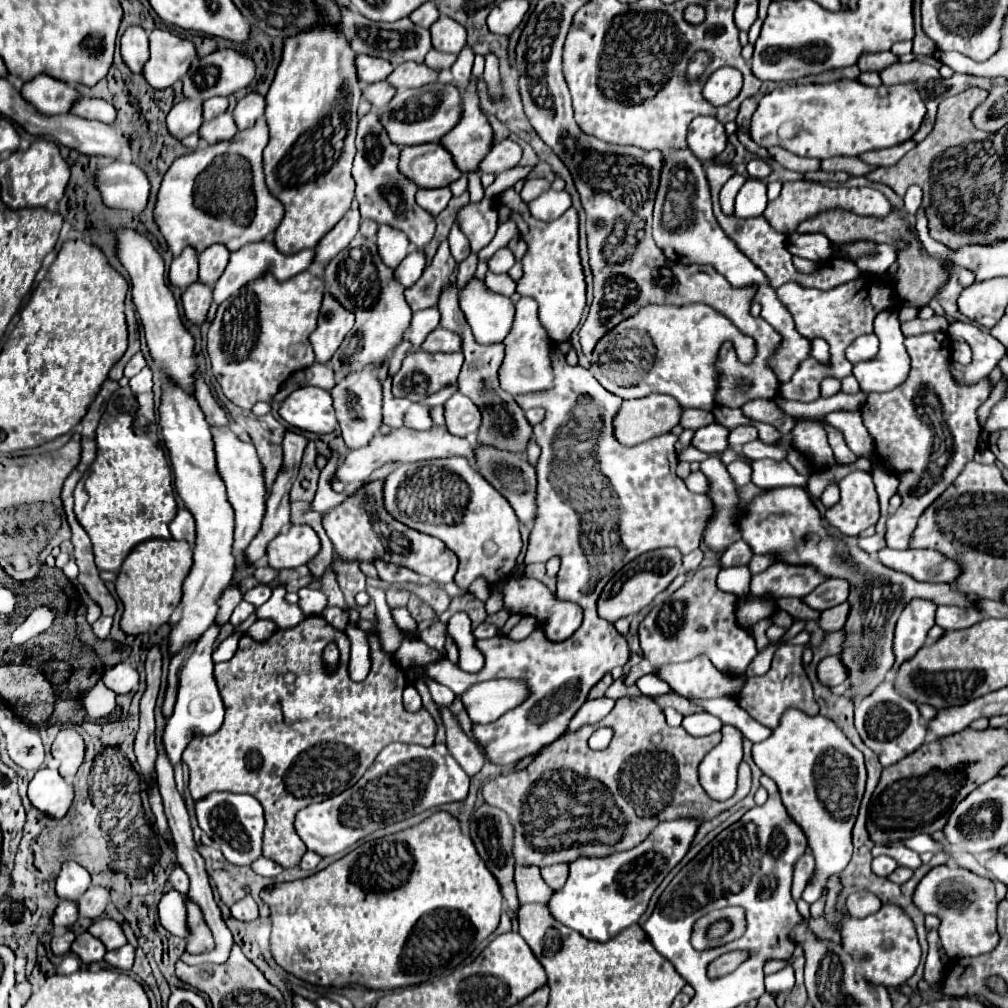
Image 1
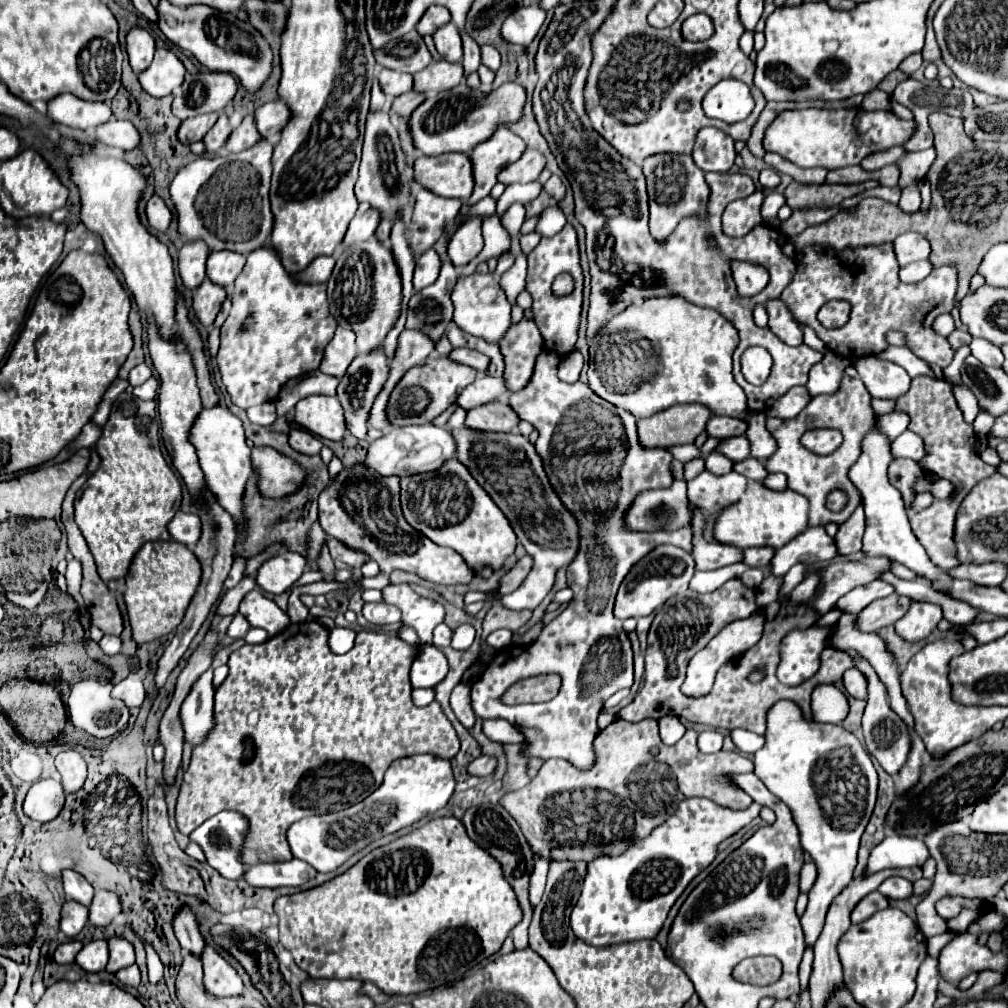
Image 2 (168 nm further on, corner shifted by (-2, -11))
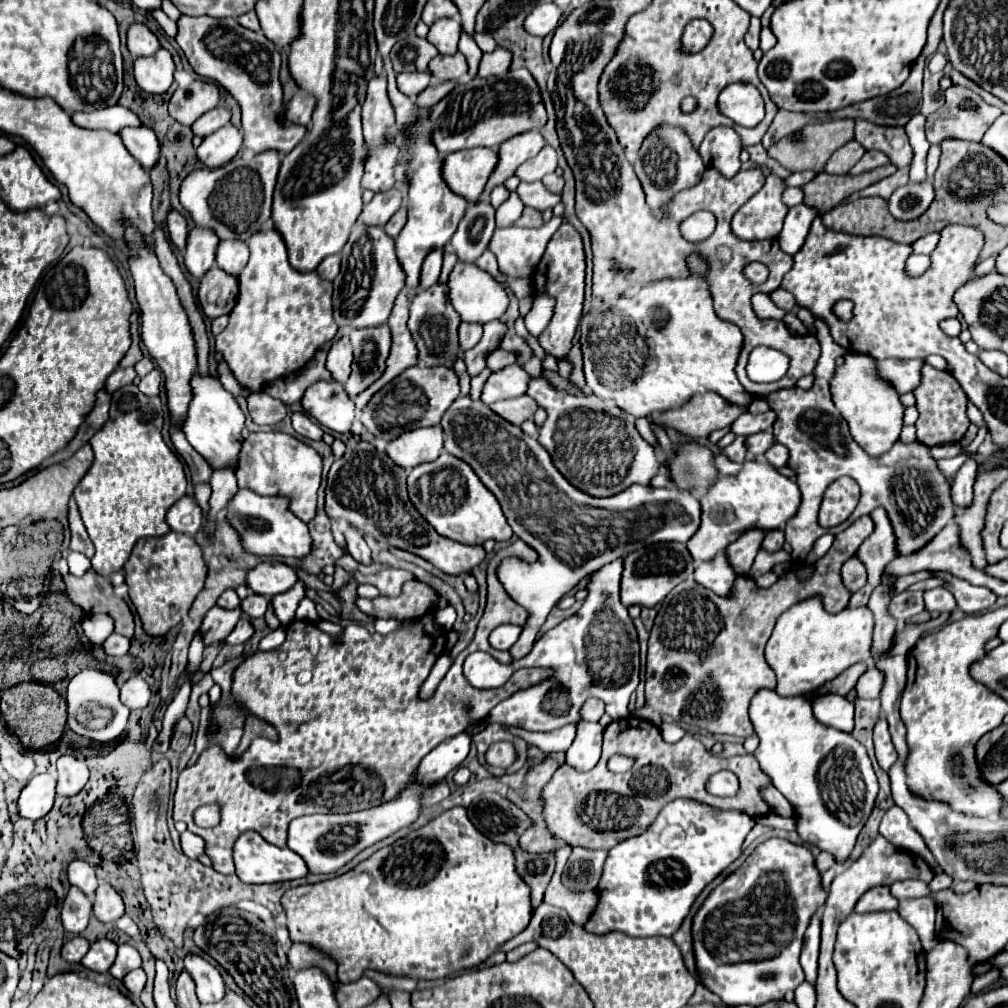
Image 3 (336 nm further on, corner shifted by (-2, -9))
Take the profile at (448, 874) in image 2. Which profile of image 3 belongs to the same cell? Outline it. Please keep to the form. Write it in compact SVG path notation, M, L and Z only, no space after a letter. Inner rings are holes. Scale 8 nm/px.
M450 808L446 812L442 812L440 816L436 816L434 820L430 820L426 826L410 832L408 836L396 840L394 844L374 852L370 858L366 858L364 862L360 862L356 868L352 868L350 872L318 882L318 884L306 884L306 886L298 886L298 888L290 888L284 892L282 896L282 906L286 910L286 918L288 918L288 932L290 932L290 940L292 942L300 942L300 944L308 944L316 950L320 950L322 954L330 956L336 964L338 964L338 978L340 982L354 982L356 978L360 978L366 970L378 970L390 976L402 976L402 978L418 978L418 980L438 980L438 978L446 978L454 972L472 968L482 964L490 954L496 952L498 946L502 946L506 940L510 940L512 936L516 936L518 932L522 932L532 916L532 906L530 906L530 892L526 888L526 884L518 878L516 870L514 870L514 854L510 846L504 844L494 844L488 838L484 838L468 820L466 810L464 808Z

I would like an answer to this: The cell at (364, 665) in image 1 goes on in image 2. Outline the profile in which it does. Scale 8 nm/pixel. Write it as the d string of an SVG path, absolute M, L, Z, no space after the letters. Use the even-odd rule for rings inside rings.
M330 628L330 636L328 636L328 644L332 652L335 654L345 654L354 646L354 638L356 632L350 628Z

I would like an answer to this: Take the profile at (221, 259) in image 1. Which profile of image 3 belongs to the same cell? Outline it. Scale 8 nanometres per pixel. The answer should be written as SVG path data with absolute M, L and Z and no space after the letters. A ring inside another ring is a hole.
M220 242L216 262L218 268L222 268L224 272L238 276L248 262L248 246L244 242Z

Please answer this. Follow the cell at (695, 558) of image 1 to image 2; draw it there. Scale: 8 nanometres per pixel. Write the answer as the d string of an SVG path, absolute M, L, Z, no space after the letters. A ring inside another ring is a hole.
M696 516L694 520L694 540L692 540L692 556L696 560L696 568L698 570L716 570L722 566L730 566L736 562L744 560L744 552L742 548L736 546L720 546L720 544L712 544L706 542L702 536L702 524Z

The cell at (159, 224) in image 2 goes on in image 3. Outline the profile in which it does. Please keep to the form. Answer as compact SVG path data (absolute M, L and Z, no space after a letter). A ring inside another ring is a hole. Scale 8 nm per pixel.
M168 210L168 214L166 214L166 226L168 226L170 240L172 240L180 250L184 250L184 246L186 246L186 236L188 236L188 226L186 226L184 216L178 214L176 210Z

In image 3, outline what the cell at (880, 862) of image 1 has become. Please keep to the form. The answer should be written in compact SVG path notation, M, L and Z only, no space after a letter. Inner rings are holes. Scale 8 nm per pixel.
M898 880L890 886L890 892L898 900L928 896L928 884L922 880Z

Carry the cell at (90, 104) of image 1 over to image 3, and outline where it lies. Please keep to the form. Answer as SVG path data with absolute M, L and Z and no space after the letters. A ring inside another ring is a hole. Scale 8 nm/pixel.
M136 126L136 128L122 128L118 132L118 136L122 138L126 150L146 168L150 170L160 156L160 148L158 148L158 140L156 134L146 128L146 126Z

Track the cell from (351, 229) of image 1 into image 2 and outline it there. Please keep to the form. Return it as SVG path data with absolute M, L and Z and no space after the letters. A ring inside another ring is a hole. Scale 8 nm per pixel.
M368 208L362 216L352 218L352 222L348 226L348 232L346 232L344 240L342 240L342 246L346 248L346 246L350 246L350 244L354 244L358 240L372 238L378 224L380 224L380 220L382 220L382 216L380 216L380 212L376 212L376 208Z

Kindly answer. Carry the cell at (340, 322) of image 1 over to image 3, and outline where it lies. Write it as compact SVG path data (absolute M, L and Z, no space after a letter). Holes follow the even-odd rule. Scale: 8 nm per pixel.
M342 336L338 342L332 344L332 348L328 350L328 360L326 360L326 368L330 370L332 378L340 384L344 384L350 376L350 364L352 364L352 346L350 346L350 338Z

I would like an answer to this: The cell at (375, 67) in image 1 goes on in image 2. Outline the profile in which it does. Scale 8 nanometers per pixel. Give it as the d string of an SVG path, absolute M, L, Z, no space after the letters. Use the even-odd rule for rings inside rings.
M382 70L380 76L380 86L384 90L386 96L400 96L412 90L412 76L410 74L402 74L402 72L392 72L392 70Z

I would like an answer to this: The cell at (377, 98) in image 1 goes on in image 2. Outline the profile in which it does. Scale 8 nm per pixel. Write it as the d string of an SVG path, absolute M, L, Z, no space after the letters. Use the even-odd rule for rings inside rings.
M406 92L398 98L394 98L392 102L392 112L394 114L400 114L400 116L410 116L422 102L424 102L424 94L420 92Z

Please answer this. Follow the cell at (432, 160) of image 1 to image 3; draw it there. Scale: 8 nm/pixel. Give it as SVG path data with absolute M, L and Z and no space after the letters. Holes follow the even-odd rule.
M488 148L460 150L444 156L442 176L450 190L468 202L476 202L484 190L488 174L496 166L496 152Z

